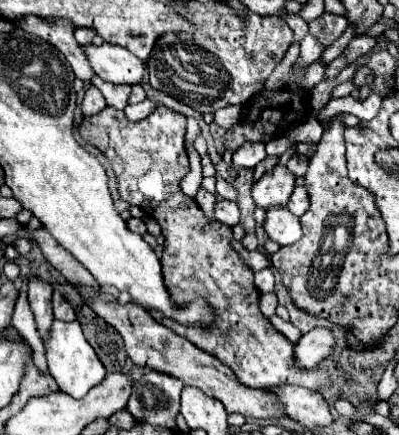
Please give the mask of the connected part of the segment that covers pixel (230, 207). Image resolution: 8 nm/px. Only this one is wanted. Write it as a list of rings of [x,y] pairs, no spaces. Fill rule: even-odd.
[[[219,199],[215,203],[215,219],[223,225],[229,225],[229,227],[235,227],[239,223],[239,207],[235,201],[225,201],[225,199]]]

